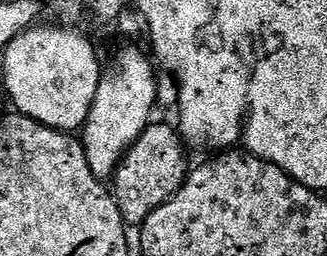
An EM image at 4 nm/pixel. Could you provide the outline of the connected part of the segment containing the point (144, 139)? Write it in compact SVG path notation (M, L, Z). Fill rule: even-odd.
M156 121L143 131L141 137L124 154L112 178L112 192L127 226L143 226L146 217L154 209L168 203L185 183L190 174L185 147L185 140L173 124L170 126Z

